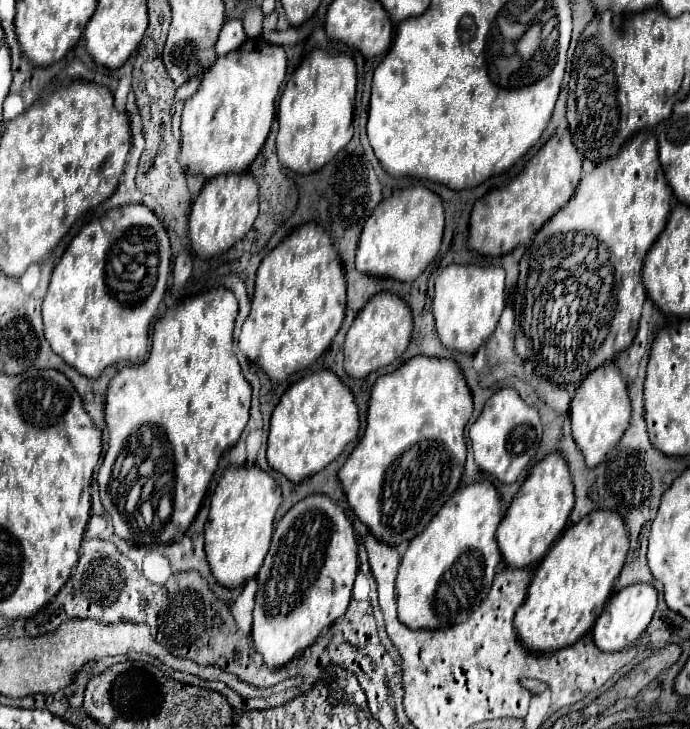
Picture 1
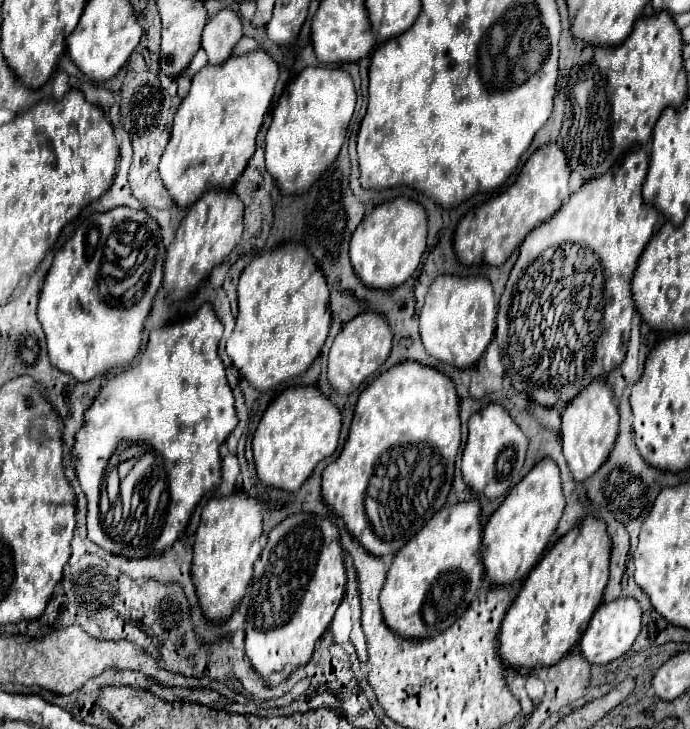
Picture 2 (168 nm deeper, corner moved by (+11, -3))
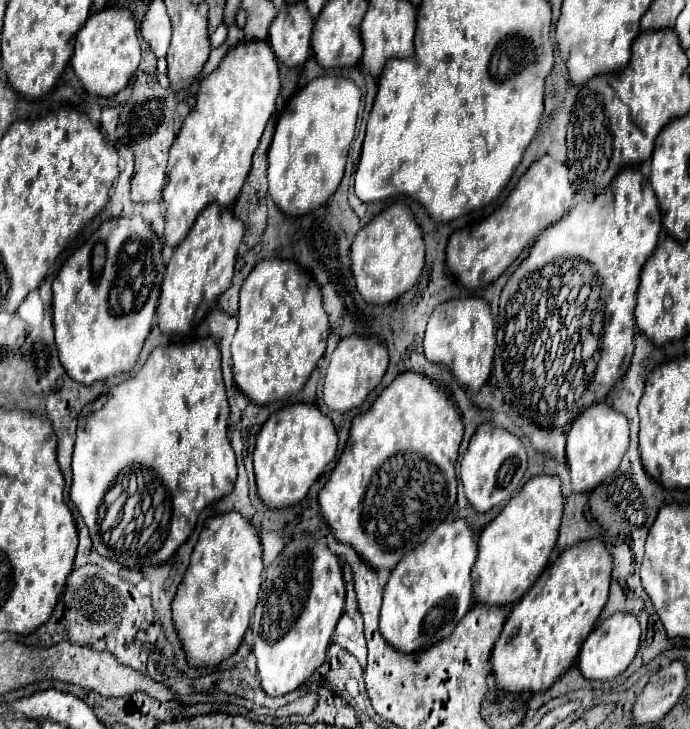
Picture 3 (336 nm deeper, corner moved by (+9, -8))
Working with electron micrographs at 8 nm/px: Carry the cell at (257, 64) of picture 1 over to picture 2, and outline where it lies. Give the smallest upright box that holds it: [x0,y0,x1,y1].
[159,48,277,208]

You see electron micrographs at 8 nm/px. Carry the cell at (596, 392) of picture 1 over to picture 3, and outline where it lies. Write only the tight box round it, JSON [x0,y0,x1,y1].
[567,403,629,493]

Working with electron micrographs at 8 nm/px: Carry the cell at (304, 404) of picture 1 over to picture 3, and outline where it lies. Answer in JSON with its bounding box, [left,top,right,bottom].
[255,403,337,509]

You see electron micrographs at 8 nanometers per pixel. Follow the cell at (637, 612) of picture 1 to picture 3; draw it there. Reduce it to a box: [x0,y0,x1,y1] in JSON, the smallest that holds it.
[577,613,641,681]

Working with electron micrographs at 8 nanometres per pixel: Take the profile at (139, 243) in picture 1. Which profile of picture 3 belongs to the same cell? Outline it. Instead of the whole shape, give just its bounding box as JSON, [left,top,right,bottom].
[53,215,165,385]

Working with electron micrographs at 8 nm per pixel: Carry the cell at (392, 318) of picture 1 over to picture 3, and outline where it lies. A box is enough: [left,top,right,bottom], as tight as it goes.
[323,335,389,411]

